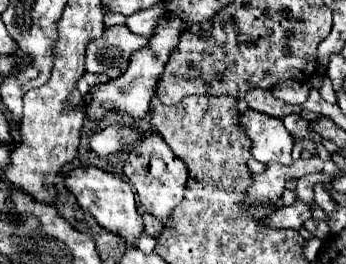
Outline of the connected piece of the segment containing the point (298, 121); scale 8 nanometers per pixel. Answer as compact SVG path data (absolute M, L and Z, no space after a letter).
M291 114L285 116L283 119L283 124L294 139L307 138L314 140L314 142L322 142L322 138L316 133L310 133L308 131L309 122L297 114Z

